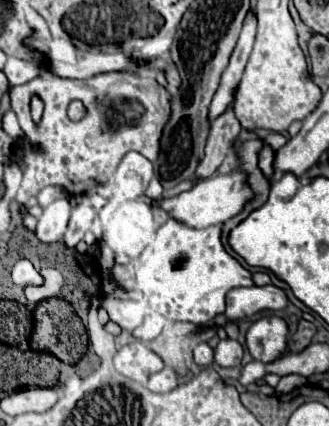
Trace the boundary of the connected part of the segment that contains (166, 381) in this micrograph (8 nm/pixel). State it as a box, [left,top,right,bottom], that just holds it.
[146,368,178,392]

